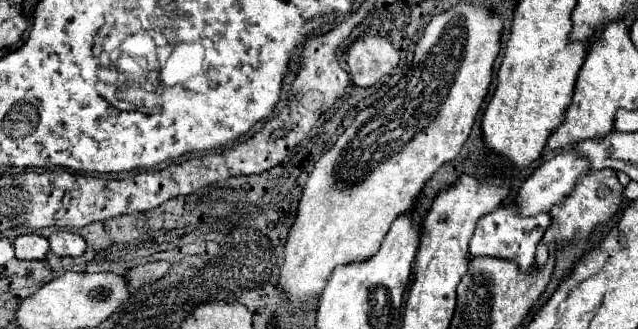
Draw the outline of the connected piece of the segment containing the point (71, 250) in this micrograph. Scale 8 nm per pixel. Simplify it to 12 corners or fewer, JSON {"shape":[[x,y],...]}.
{"shape":[[53,232],[51,250],[57,256],[81,256],[85,240],[73,232]]}

